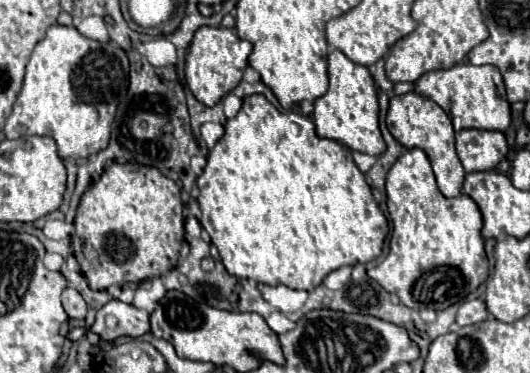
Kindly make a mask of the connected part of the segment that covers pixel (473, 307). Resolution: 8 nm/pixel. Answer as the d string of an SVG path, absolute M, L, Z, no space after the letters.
M476 298L476 300L470 300L470 302L464 302L460 308L458 308L458 316L456 316L456 322L460 326L468 326L468 324L476 324L476 322L482 322L488 318L488 308L484 304L484 300Z

